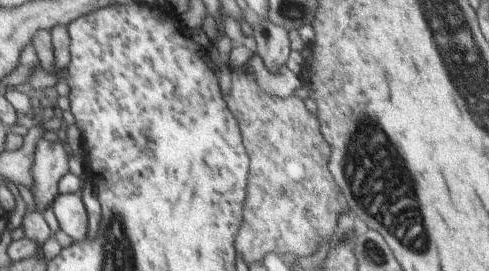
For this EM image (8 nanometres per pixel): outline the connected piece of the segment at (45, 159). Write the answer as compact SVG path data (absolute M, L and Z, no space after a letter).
M46 139L39 142L35 150L33 178L35 178L34 201L36 212L42 213L60 196L59 182L69 173L69 155L60 141L51 142Z

